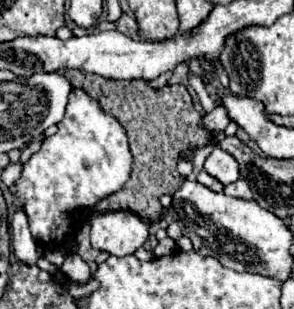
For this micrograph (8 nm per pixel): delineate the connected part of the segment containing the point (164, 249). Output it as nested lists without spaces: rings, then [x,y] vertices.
[[[167,236],[166,238],[158,242],[156,247],[154,247],[153,249],[153,252],[157,257],[162,257],[164,255],[169,255],[170,253],[173,253],[175,249],[175,242]]]

